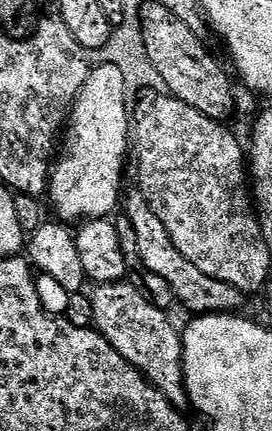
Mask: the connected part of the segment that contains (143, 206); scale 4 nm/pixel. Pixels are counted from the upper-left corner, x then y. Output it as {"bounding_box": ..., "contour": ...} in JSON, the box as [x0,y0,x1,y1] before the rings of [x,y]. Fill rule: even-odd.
{"bounding_box":[125,188,245,316],"contour":[[[138,188],[129,190],[125,194],[125,206],[127,202],[125,216],[129,224],[133,224],[133,232],[137,232],[139,259],[143,261],[149,272],[153,272],[153,276],[161,276],[161,280],[165,280],[165,284],[173,288],[176,303],[180,307],[183,305],[188,310],[188,315],[191,316],[234,314],[242,311],[241,308],[245,302],[243,293],[236,286],[225,284],[221,280],[213,280],[213,276],[205,276],[205,272],[201,272],[197,264],[189,264],[189,260],[185,260],[181,252],[177,252],[177,244],[173,244],[168,230],[165,229],[165,224],[161,224],[157,212],[153,212],[142,190]]]}

